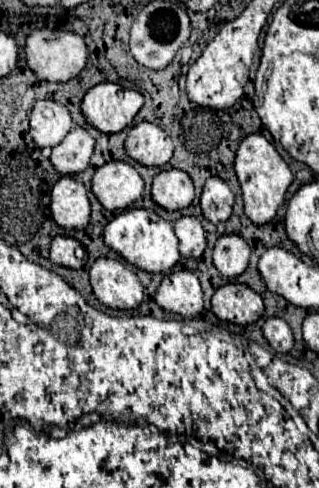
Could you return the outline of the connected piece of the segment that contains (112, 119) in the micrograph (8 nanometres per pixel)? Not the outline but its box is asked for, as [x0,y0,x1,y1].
[82,82,144,134]

